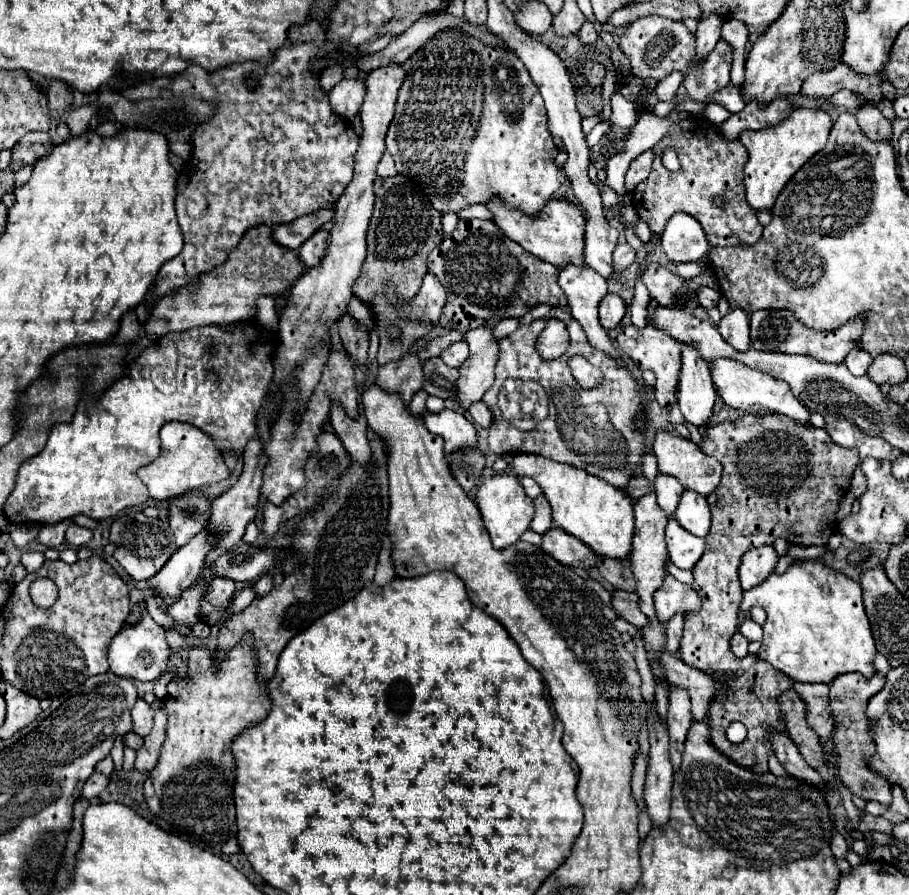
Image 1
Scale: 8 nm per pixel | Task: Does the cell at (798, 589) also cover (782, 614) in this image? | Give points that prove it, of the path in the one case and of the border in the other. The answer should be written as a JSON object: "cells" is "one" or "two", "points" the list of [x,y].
{"cells":"one","points":[[790,596]]}

